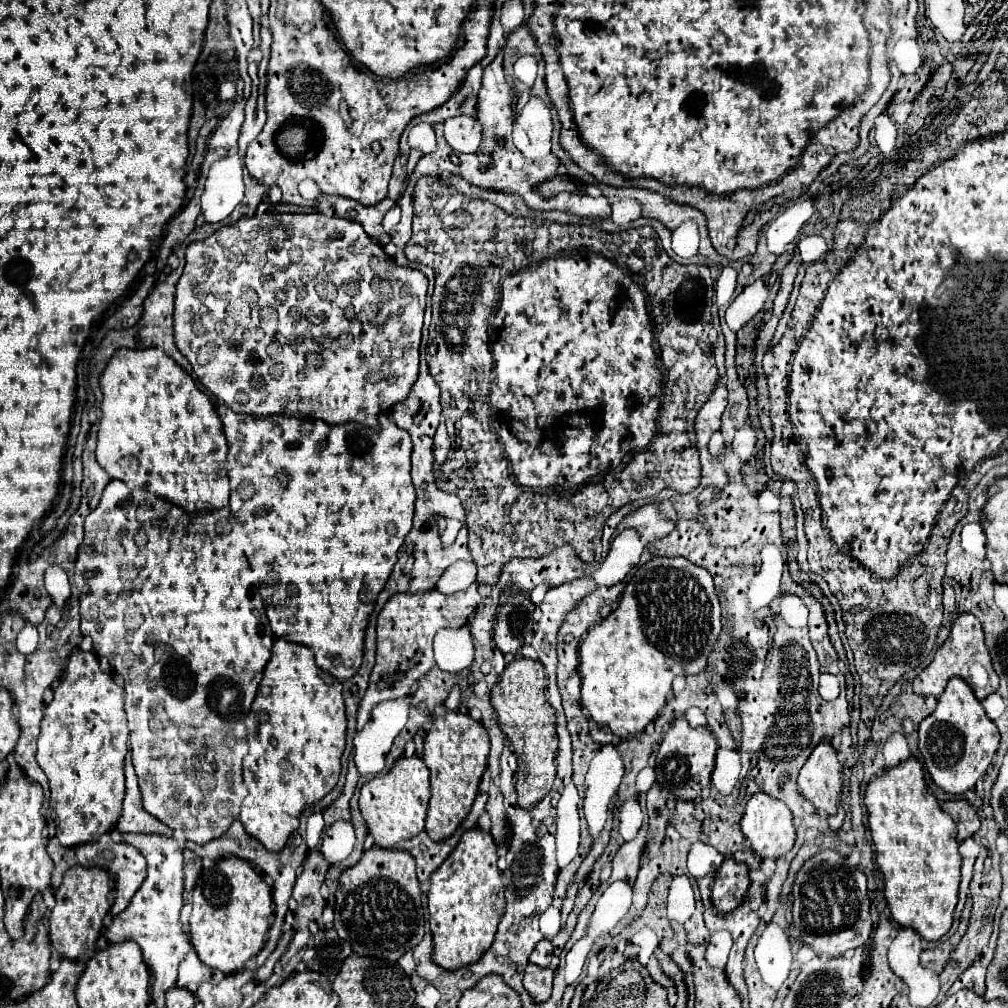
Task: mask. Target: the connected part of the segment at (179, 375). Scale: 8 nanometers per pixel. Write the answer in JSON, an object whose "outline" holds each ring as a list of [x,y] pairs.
{"outline":[[[164,350],[116,352],[100,376],[104,392],[98,430],[98,464],[132,490],[148,490],[186,512],[228,506],[226,438],[210,398]]]}

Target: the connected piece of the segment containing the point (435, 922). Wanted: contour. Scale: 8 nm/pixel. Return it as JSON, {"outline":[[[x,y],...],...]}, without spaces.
{"outline":[[[480,828],[464,832],[452,856],[444,860],[444,868],[432,876],[428,892],[430,930],[434,938],[432,960],[444,970],[458,970],[474,964],[492,946],[498,922],[504,914],[502,876],[496,866],[498,854],[492,836]]]}

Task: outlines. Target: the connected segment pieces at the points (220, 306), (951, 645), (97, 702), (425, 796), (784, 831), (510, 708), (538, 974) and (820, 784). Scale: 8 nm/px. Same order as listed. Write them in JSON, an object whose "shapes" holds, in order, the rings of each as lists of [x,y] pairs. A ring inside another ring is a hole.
{"shapes":[[[[266,212],[266,214],[256,214],[252,218],[242,216],[238,222],[228,224],[224,228],[220,228],[218,232],[214,232],[208,240],[204,242],[192,242],[186,250],[186,266],[184,266],[184,274],[180,276],[178,288],[176,288],[176,308],[174,308],[174,342],[176,348],[186,356],[186,360],[192,364],[192,370],[196,374],[196,378],[206,386],[206,390],[210,390],[220,402],[224,402],[230,410],[234,410],[236,414],[250,414],[250,416],[258,416],[258,418],[266,418],[266,416],[274,416],[274,414],[288,414],[288,416],[300,416],[300,418],[320,418],[328,424],[346,424],[346,422],[362,422],[368,426],[376,426],[376,416],[382,412],[388,412],[394,404],[402,402],[408,398],[414,382],[418,380],[418,348],[420,348],[420,336],[422,336],[422,318],[424,318],[424,304],[426,304],[426,288],[428,288],[428,280],[420,270],[412,270],[412,268],[402,268],[398,266],[384,250],[380,244],[376,244],[374,240],[368,238],[368,234],[364,232],[364,228],[356,222],[344,220],[344,218],[334,218],[334,216],[324,216],[320,212],[312,212],[312,214],[278,214],[278,212]],[[326,342],[332,342],[334,348],[324,348]]],[[[960,614],[950,630],[948,640],[938,648],[934,660],[930,662],[928,668],[924,668],[924,672],[920,672],[912,686],[914,692],[920,696],[940,696],[948,684],[948,680],[952,676],[958,676],[962,680],[966,680],[973,689],[978,700],[984,700],[988,694],[998,690],[998,674],[992,668],[992,660],[988,654],[988,648],[984,644],[984,632],[982,632],[982,624],[978,622],[976,616],[972,614]]],[[[76,650],[68,658],[62,680],[54,690],[52,702],[46,706],[42,732],[38,738],[36,760],[50,784],[50,802],[56,814],[56,838],[64,848],[96,842],[102,834],[112,832],[122,814],[124,800],[124,756],[128,752],[128,724],[124,714],[124,688],[112,674],[100,670],[98,658],[92,652]]],[[[400,758],[382,778],[372,778],[362,786],[360,812],[368,824],[374,844],[394,848],[402,840],[410,840],[424,830],[430,800],[430,770],[422,758]]],[[[756,792],[746,802],[746,810],[744,810],[744,816],[742,816],[742,832],[744,832],[746,840],[750,842],[752,850],[762,858],[784,856],[786,852],[792,850],[794,840],[796,840],[796,830],[794,830],[794,824],[792,824],[790,808],[782,800],[772,798],[766,792]]],[[[516,658],[506,666],[498,684],[492,690],[492,704],[498,712],[500,730],[512,744],[514,754],[518,756],[518,772],[516,772],[516,792],[518,804],[524,810],[534,808],[552,788],[552,780],[556,776],[556,716],[554,708],[548,706],[546,698],[546,676],[544,666],[538,660]]],[[[530,964],[526,968],[524,988],[530,992],[530,996],[532,996],[532,1000],[536,1004],[550,998],[550,994],[552,994],[552,978],[554,978],[554,970],[550,970],[550,968],[536,968],[534,964]]],[[[824,738],[802,766],[798,774],[798,788],[818,812],[832,816],[836,814],[842,786],[844,764],[838,758],[838,750],[832,748],[828,738]]]]}

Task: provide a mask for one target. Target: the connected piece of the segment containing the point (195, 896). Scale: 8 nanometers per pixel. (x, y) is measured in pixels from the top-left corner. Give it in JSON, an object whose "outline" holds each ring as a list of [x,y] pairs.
{"outline":[[[238,856],[218,860],[200,876],[192,892],[190,926],[192,946],[198,958],[208,968],[220,970],[226,976],[240,972],[246,962],[264,948],[272,912],[272,892],[252,864]]]}

